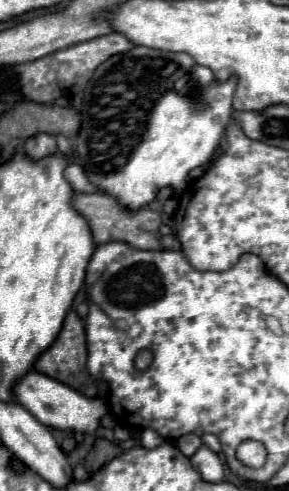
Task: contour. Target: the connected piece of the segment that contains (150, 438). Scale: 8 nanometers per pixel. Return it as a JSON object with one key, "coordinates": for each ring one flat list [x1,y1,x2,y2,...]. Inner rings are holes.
{"coordinates":[[145,429,145,431,141,433,141,445,147,447,147,449,157,447,157,445,161,445,163,441,165,441,165,439,163,439,157,431,153,431,153,429]]}

